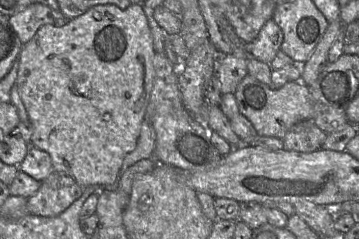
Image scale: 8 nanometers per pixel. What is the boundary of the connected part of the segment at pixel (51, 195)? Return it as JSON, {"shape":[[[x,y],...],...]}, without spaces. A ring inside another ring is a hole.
{"shape":[[[52,171],[41,182],[37,192],[27,199],[27,213],[34,216],[56,217],[77,200],[84,189],[72,177]]]}

